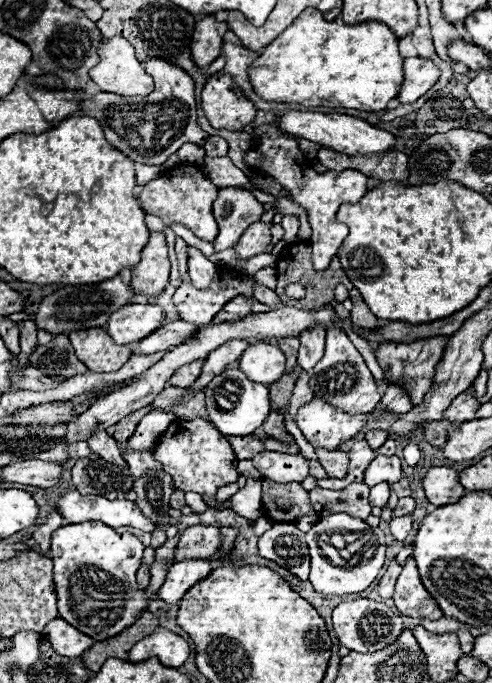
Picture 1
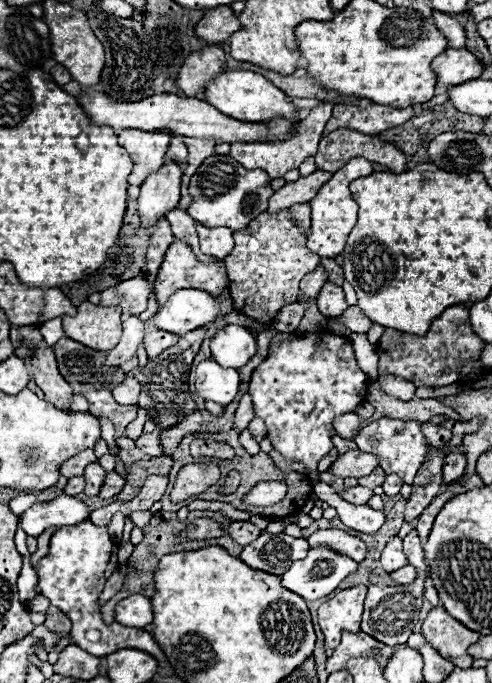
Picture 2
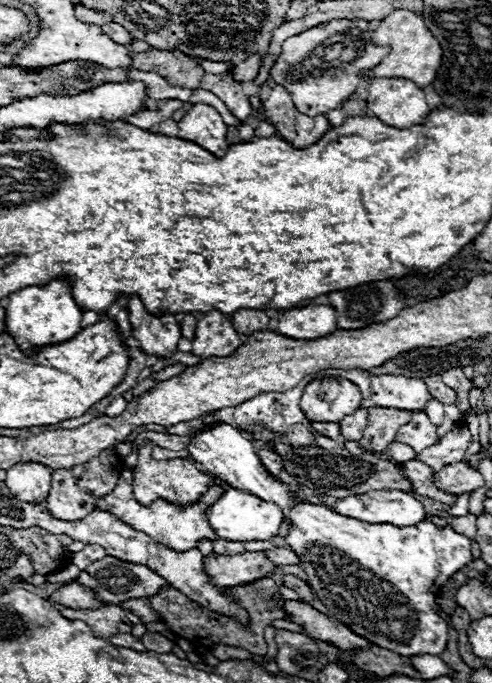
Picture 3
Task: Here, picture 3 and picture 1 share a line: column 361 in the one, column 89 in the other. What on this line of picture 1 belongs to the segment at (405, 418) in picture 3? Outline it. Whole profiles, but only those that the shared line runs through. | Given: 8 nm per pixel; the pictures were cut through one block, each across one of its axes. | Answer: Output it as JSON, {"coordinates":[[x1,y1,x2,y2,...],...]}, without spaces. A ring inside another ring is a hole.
{"coordinates":[[96,430,92,432,92,438,88,438,88,444,92,448,92,452,96,452,100,458,104,458,106,462,112,462,112,464,118,464,118,466,124,466,124,470,128,468,126,460,122,458,122,452,118,448,118,442,108,436,104,430]]}

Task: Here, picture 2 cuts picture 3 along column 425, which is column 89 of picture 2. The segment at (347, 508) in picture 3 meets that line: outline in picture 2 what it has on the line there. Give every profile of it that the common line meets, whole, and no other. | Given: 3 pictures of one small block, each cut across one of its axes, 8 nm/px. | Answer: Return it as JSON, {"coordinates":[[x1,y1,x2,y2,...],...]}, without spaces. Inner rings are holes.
{"coordinates":[[62,494,50,502,38,502,20,516,20,524,28,536,40,536,46,528,60,528,90,520,88,506,76,496]]}

